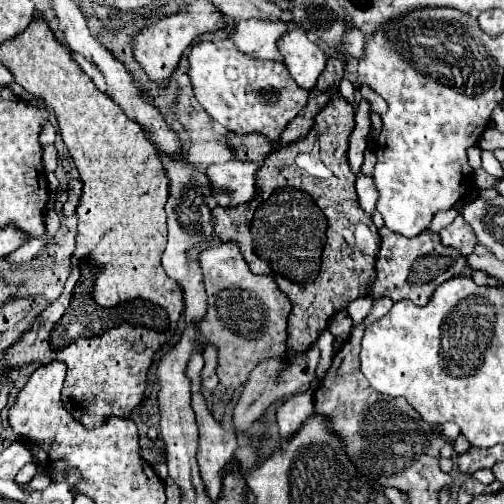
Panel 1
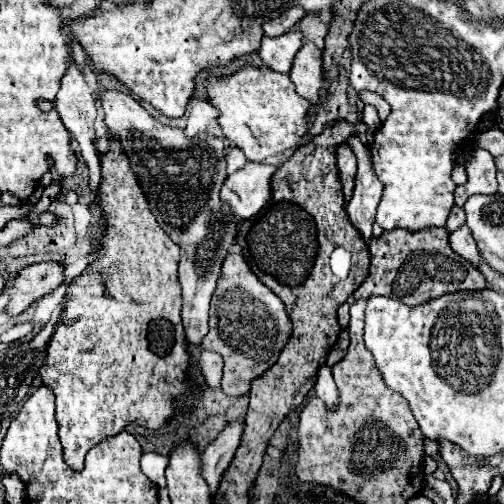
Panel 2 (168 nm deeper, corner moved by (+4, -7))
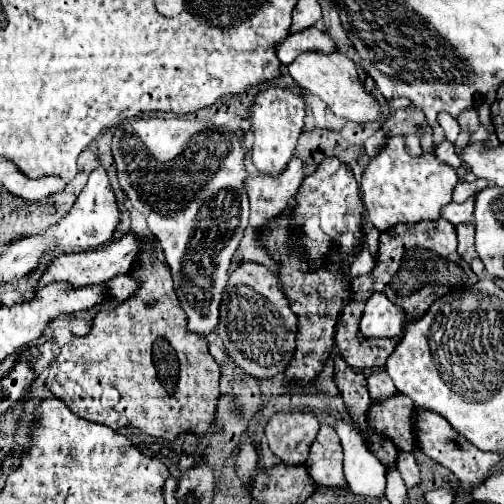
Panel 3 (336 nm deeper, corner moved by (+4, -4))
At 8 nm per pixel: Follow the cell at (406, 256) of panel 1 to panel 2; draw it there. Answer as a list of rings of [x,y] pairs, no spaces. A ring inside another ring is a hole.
[[[396,228],[384,232],[370,242],[370,272],[364,284],[354,292],[354,298],[370,296],[390,296],[408,306],[420,306],[442,294],[464,292],[464,290],[482,290],[486,280],[478,268],[468,264],[460,254],[456,254],[448,244],[448,228],[422,228],[422,230],[404,230]]]

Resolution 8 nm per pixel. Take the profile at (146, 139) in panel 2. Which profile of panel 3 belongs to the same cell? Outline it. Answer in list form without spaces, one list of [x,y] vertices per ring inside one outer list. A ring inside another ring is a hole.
[[[134,117],[134,123],[126,123],[122,127],[118,127],[116,135],[112,137],[112,155],[116,161],[116,169],[118,169],[118,179],[120,179],[120,187],[124,189],[124,193],[128,193],[130,203],[146,217],[150,231],[156,235],[156,239],[160,241],[162,249],[164,249],[164,257],[166,263],[172,269],[172,279],[174,279],[174,289],[176,295],[180,299],[180,307],[184,309],[186,317],[188,317],[188,329],[196,335],[208,335],[216,325],[218,325],[218,305],[222,299],[222,291],[228,283],[228,271],[230,271],[230,263],[232,263],[232,255],[238,247],[238,243],[242,241],[244,229],[248,225],[248,195],[244,191],[242,181],[246,179],[246,169],[244,169],[244,147],[240,145],[240,139],[236,139],[236,133],[230,129],[218,129],[212,127],[204,121],[198,119],[186,119],[186,117],[174,117],[174,119],[156,119],[156,117]]]

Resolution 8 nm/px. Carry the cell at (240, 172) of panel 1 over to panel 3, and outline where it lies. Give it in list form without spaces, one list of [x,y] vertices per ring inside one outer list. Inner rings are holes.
[[[292,159],[288,169],[280,177],[264,177],[264,173],[248,175],[244,189],[250,199],[250,231],[256,233],[264,223],[278,217],[298,193],[298,187],[304,179],[302,161]]]

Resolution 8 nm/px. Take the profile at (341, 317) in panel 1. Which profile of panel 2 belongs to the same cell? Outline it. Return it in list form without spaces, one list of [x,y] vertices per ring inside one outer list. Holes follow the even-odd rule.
[[[342,330],[340,332],[340,336],[338,336],[338,342],[334,344],[334,348],[332,348],[332,352],[328,354],[328,360],[326,360],[326,366],[334,366],[334,364],[338,364],[344,356],[346,356],[346,350],[348,350],[348,344],[350,344],[350,340],[348,340],[348,332],[346,330]]]

